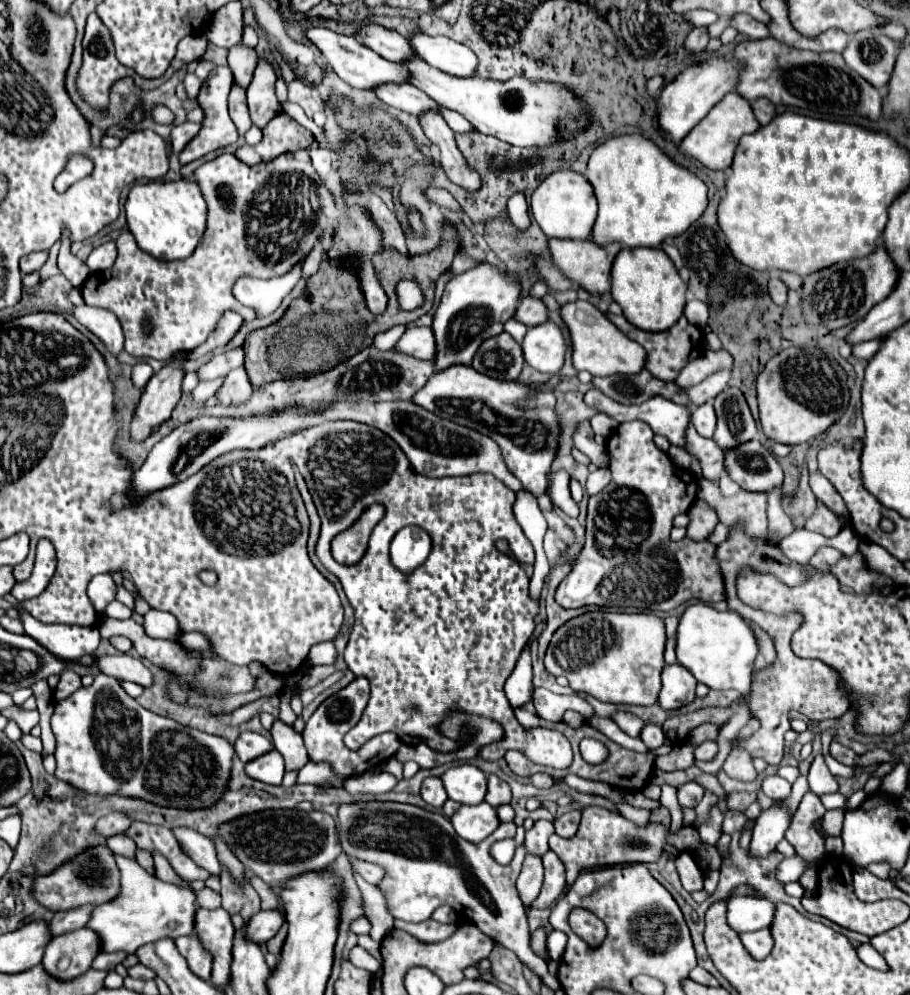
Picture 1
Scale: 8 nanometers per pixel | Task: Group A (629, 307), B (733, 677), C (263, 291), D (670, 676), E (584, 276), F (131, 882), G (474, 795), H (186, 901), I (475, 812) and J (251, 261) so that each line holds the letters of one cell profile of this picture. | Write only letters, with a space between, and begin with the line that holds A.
A
B
C
D
E
F H
G
I
J

